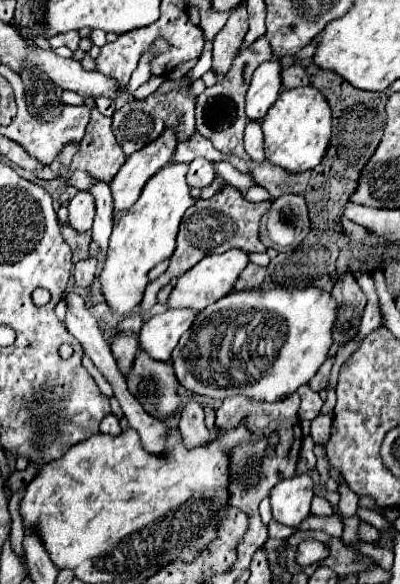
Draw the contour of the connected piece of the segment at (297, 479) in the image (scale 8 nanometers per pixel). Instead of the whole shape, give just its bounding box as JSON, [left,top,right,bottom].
[271,474,313,528]

